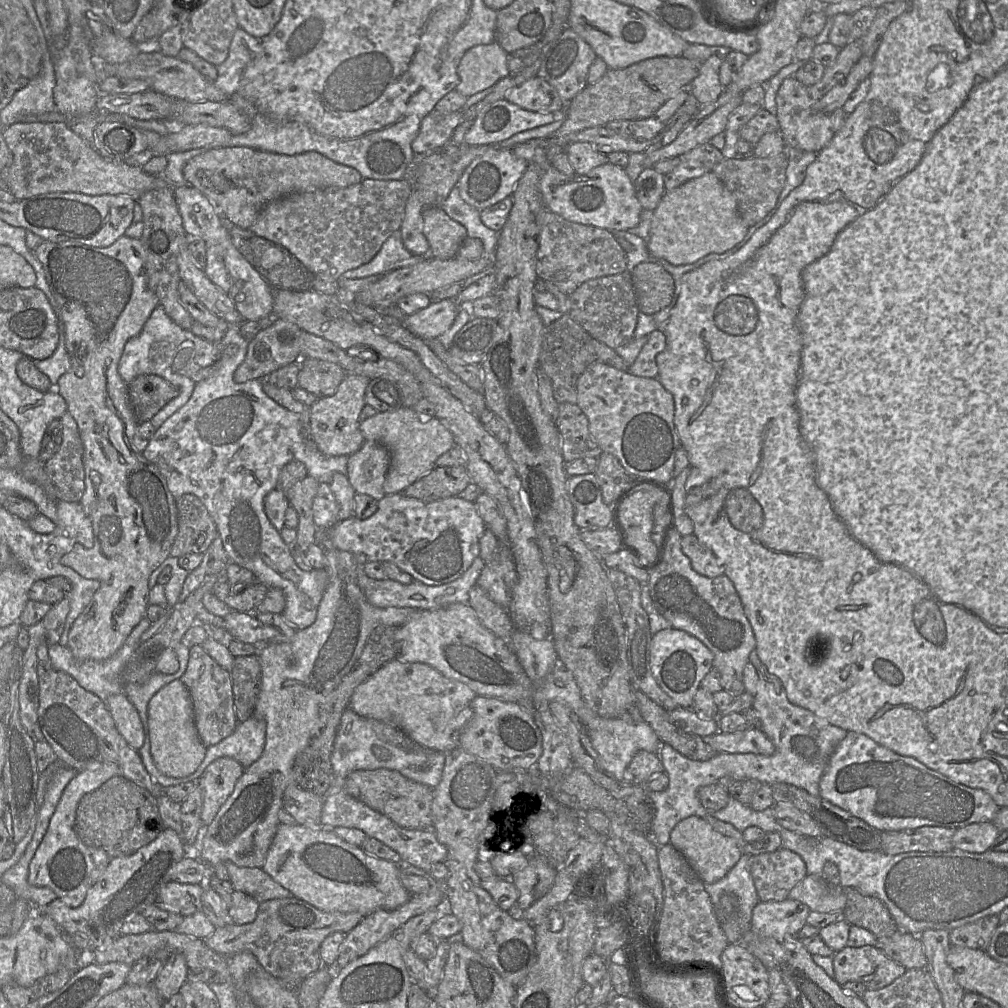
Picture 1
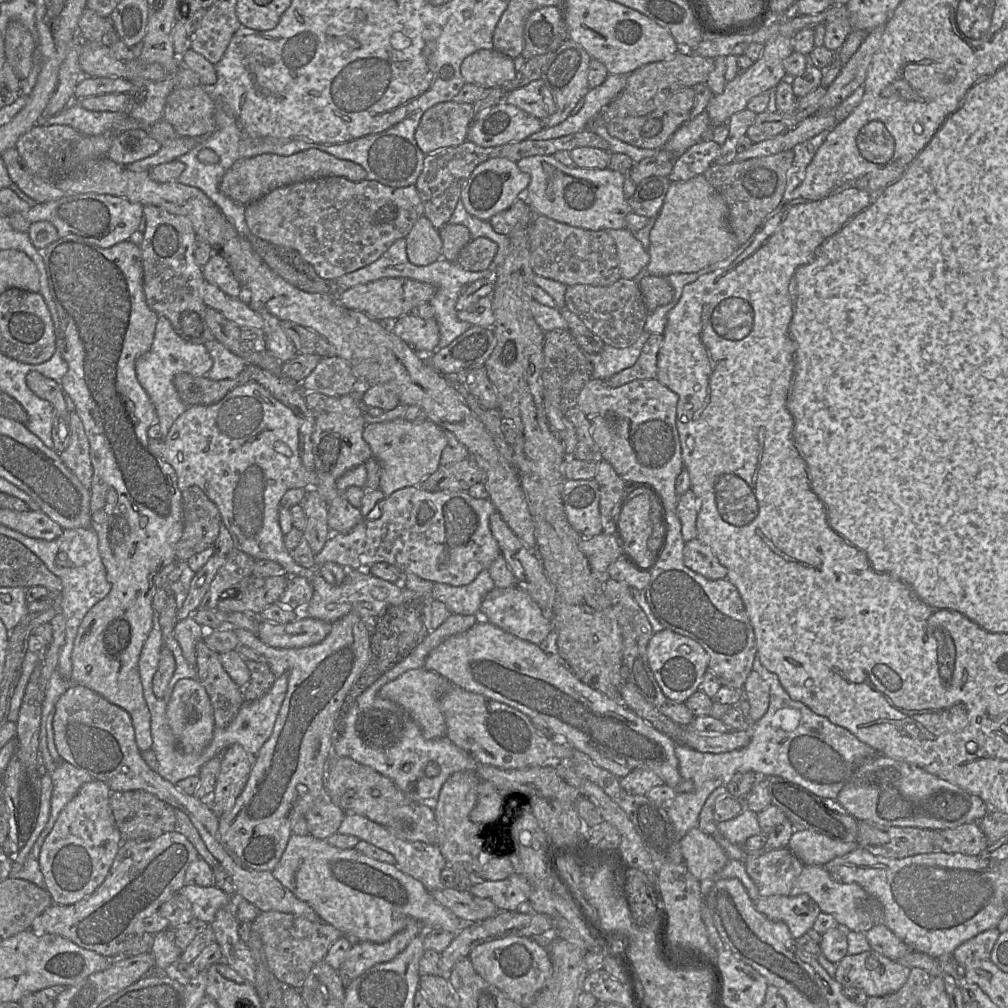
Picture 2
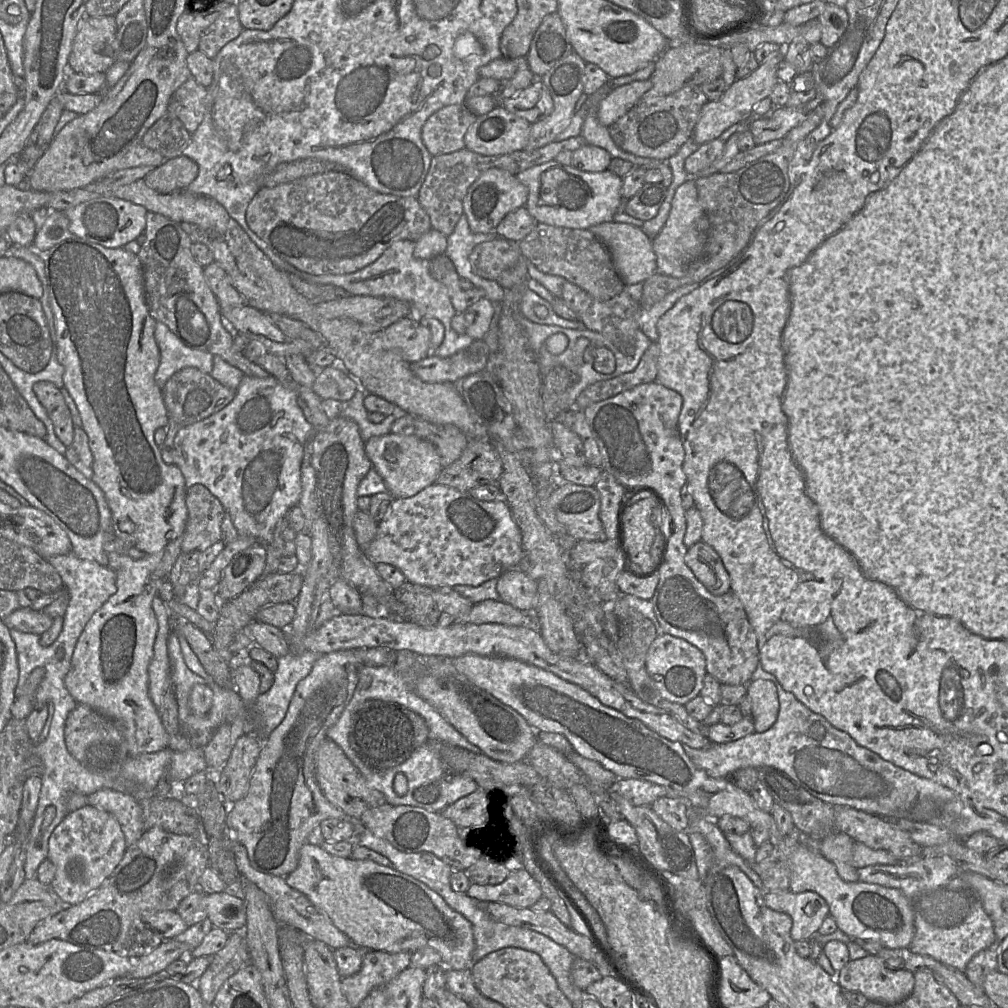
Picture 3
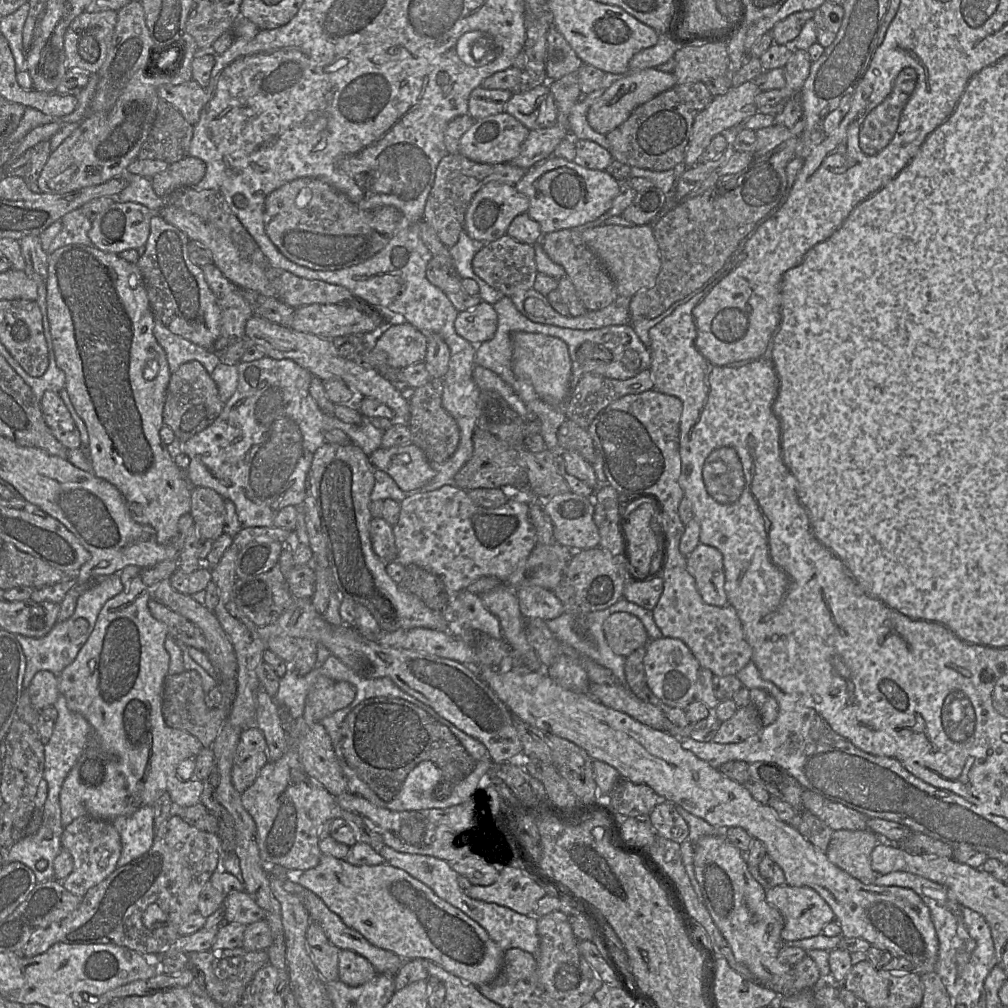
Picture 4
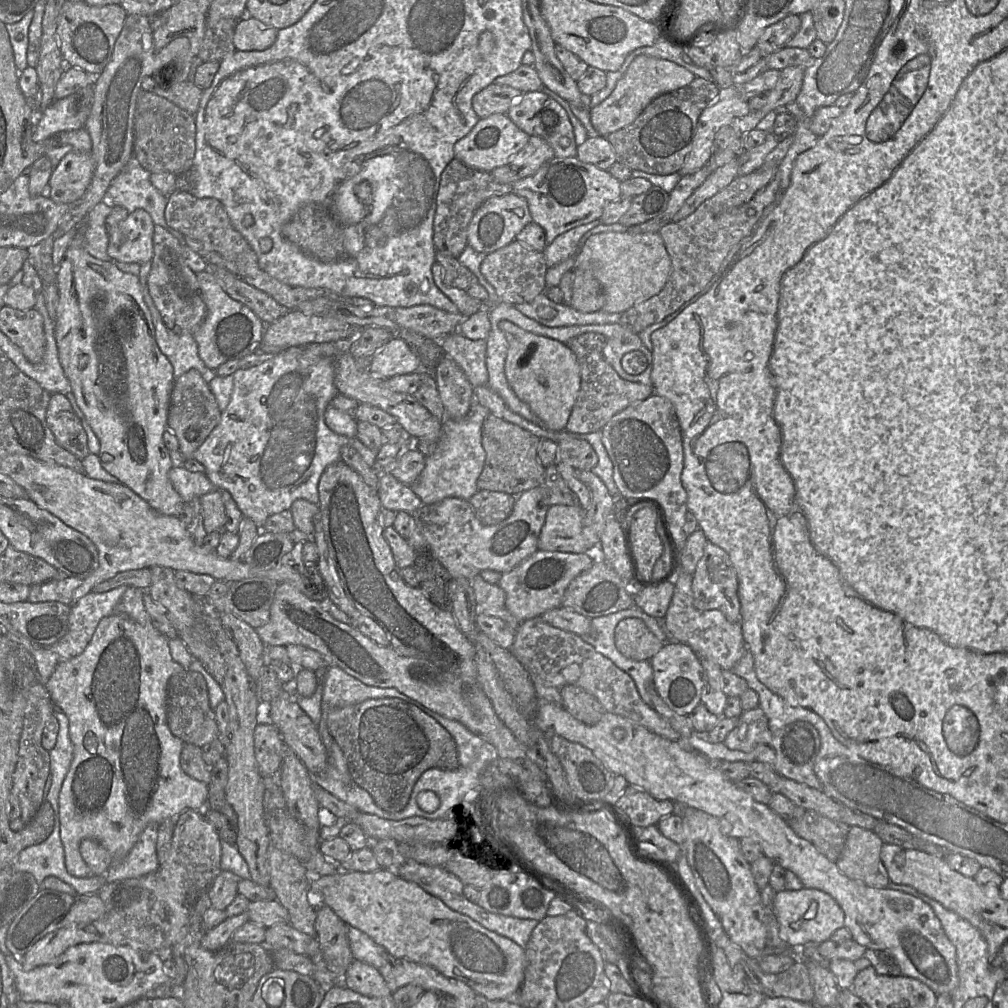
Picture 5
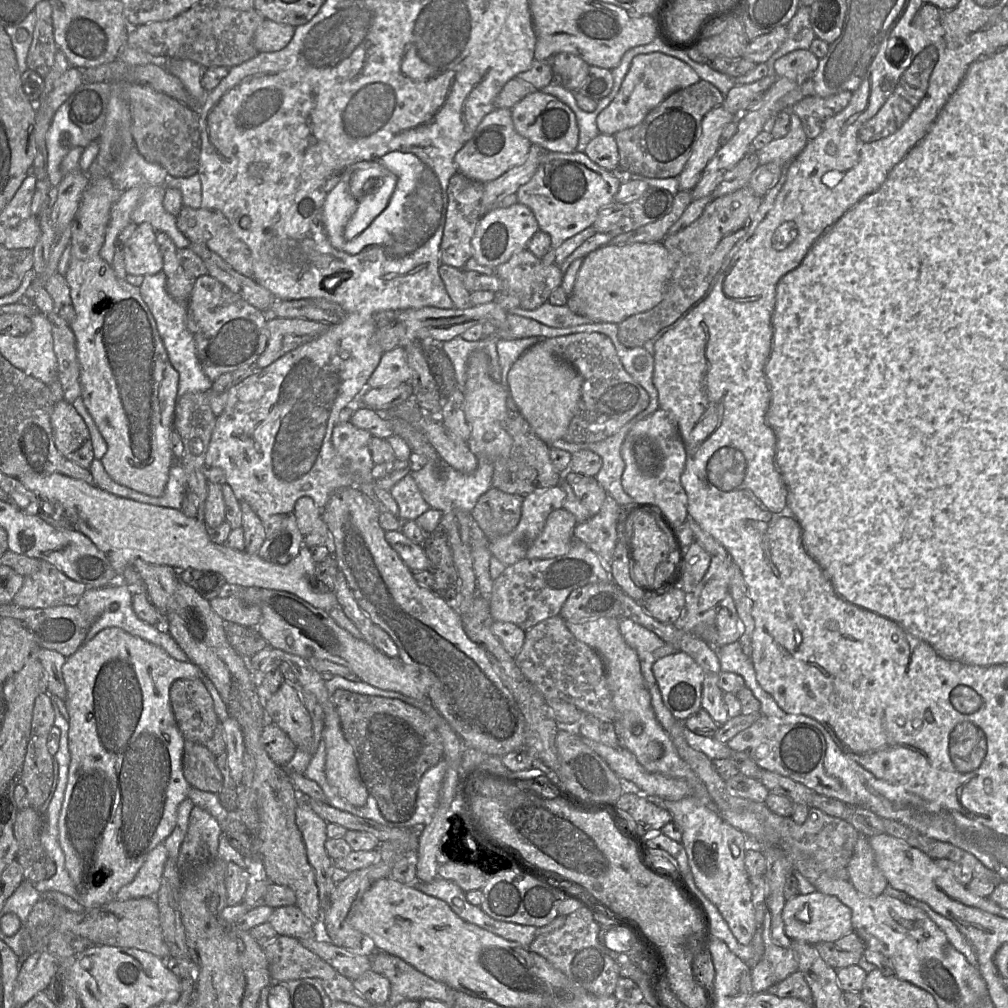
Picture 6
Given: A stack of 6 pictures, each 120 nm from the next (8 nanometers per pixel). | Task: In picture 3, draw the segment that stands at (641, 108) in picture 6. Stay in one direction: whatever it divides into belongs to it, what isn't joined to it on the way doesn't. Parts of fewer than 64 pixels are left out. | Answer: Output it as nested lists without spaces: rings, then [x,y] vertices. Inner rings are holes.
[[[650,79],[614,87],[600,102],[598,110],[599,122],[609,128],[631,110],[651,87],[652,82]]]

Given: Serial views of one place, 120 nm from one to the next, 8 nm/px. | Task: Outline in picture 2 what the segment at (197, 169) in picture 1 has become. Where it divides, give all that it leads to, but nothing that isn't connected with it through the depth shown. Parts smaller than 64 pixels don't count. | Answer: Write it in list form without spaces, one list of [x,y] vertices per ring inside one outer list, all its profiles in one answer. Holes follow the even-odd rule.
[[[310,148],[290,156],[267,153],[239,159],[223,175],[219,190],[235,203],[247,206],[277,188],[331,176],[360,182],[367,178],[367,173],[355,162],[336,158],[317,148]]]

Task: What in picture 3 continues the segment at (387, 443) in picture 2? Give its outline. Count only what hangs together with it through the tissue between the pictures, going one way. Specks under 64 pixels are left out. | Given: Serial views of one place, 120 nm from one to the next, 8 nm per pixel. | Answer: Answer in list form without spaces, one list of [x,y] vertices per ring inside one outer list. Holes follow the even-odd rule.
[[[388,433],[371,437],[364,446],[372,467],[382,477],[387,492],[394,498],[408,498],[435,483],[442,466],[435,447],[415,434],[400,435]]]

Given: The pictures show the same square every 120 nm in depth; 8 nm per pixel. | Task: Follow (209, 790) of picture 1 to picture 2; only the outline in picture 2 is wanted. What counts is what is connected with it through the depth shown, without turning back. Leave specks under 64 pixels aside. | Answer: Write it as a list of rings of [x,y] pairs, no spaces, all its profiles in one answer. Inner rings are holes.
[[[238,744],[223,752],[215,789],[207,800],[219,818],[235,805],[238,796],[245,788],[255,760],[256,755],[247,752]]]

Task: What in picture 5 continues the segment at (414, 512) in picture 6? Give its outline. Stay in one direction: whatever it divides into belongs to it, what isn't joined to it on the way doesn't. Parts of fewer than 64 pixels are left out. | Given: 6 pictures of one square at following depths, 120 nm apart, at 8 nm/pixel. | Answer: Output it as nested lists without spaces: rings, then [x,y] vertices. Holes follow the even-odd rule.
[[[389,473],[379,475],[377,493],[382,507],[393,512],[412,514],[423,504],[410,486],[401,483]]]

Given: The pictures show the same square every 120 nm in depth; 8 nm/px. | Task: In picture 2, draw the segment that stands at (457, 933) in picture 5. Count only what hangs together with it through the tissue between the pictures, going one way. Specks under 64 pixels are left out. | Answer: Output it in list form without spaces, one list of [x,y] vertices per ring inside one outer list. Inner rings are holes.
[[[292,833],[272,874],[295,896],[306,902],[322,921],[334,926],[353,942],[382,944],[410,925],[417,925],[422,937],[433,929],[457,934],[463,928],[464,922],[460,918],[438,903],[420,881],[405,874],[396,865],[370,858],[355,848],[333,847],[326,840],[315,838],[311,834],[300,836]]]

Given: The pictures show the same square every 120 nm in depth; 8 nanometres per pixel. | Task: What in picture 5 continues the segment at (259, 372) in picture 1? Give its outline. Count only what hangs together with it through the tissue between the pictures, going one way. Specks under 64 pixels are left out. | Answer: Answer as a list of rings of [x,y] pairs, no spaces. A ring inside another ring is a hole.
[[[190,369],[173,384],[167,417],[167,429],[173,432],[179,442],[179,451],[185,459],[193,458],[193,453],[203,444],[221,419],[217,401],[201,374]]]

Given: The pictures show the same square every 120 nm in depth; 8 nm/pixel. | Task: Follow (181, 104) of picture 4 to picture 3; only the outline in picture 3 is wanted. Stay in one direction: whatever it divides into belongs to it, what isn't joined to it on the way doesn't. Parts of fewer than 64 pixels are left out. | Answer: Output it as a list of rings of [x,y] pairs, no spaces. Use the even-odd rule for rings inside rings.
[[[189,78],[172,94],[168,111],[173,113],[190,134],[201,124],[206,109],[207,88]]]

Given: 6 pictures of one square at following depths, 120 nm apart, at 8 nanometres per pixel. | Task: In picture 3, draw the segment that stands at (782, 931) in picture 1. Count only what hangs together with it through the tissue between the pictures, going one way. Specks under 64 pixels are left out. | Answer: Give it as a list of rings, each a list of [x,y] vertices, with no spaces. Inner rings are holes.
[[[764,891],[763,900],[768,908],[785,913],[791,918],[790,936],[794,942],[811,939],[829,916],[826,901],[812,891]]]

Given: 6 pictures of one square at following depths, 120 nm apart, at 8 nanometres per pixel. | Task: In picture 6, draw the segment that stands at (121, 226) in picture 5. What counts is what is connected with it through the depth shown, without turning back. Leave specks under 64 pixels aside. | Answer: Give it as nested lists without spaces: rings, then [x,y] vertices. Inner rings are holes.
[[[139,224],[123,247],[127,275],[146,276],[162,271],[163,259],[152,226]]]

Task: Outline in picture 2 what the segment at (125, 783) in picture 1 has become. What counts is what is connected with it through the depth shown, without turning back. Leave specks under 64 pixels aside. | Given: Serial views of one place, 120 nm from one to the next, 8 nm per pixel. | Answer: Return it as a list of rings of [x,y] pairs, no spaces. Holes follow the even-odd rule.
[[[113,791],[110,795],[110,807],[123,841],[155,839],[175,831],[175,808],[146,791]]]

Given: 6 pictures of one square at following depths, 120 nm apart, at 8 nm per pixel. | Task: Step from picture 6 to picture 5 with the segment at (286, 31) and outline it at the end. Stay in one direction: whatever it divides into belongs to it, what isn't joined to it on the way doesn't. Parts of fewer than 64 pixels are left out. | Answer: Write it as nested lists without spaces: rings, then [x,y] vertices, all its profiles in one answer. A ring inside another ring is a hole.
[[[244,15],[235,26],[233,43],[236,50],[263,51],[274,44],[277,35],[278,29]]]

